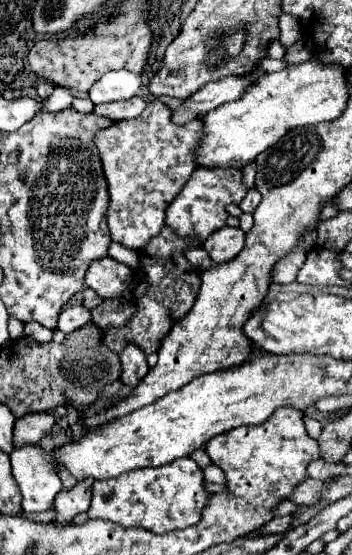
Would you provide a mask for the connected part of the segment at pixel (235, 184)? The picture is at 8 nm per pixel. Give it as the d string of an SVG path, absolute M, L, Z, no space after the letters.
M198 167L184 189L176 195L176 199L166 209L166 225L170 225L180 237L192 235L198 243L202 243L212 231L226 225L226 205L244 201L248 187L244 185L244 175L236 167Z

